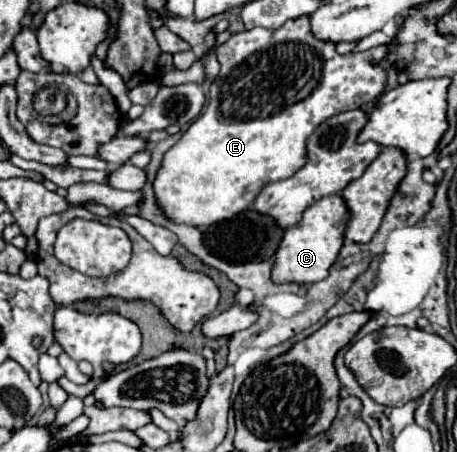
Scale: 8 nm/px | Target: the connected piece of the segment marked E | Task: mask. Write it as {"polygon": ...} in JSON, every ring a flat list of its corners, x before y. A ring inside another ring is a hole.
{"polygon":[[310,16,288,20,288,24,276,32,268,32,266,28,244,30,232,34,226,44,218,46,216,54,222,70,212,82,210,102,182,138,164,154,152,184,154,198,168,220,202,228,230,220,242,210,252,208,252,200,264,184,290,178,304,166,304,144,324,120,344,110,356,110,384,92,386,66,380,60,390,50,388,46,342,56,334,44,320,44,320,40,312,36,308,20]]}

